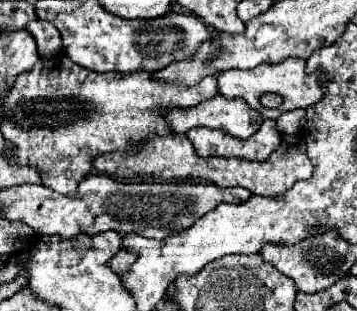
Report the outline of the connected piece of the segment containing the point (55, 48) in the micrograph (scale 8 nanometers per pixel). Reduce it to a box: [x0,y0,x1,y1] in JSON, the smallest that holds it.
[25,19,61,59]

